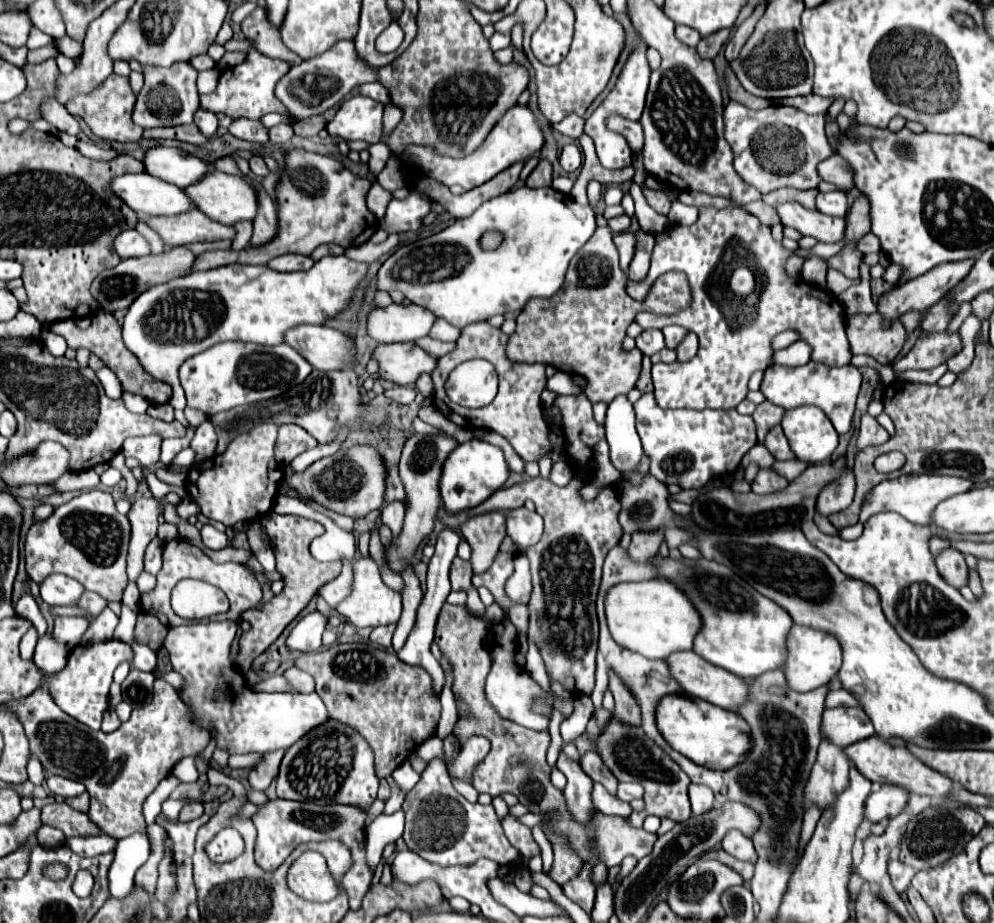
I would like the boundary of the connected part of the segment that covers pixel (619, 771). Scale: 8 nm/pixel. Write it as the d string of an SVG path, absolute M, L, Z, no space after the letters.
M611 721L607 729L597 737L597 753L601 755L603 763L611 769L611 773L619 781L635 781L641 783L645 789L645 813L673 819L675 823L681 823L691 817L687 787L689 777L675 765L675 761L669 759L645 733L641 727L625 727L619 721Z

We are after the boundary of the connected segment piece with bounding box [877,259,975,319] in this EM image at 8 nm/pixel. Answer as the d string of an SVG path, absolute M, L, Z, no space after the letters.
M975 259L949 261L947 265L937 265L931 273L919 275L905 285L899 285L885 293L877 305L885 319L899 319L909 309L929 309L939 301L949 289L953 289L971 271Z

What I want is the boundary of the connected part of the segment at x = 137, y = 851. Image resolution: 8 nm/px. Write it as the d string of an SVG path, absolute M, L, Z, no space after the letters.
M135 833L119 841L115 847L115 861L109 869L109 889L111 897L123 899L133 889L133 877L137 869L149 857L149 839L147 835Z

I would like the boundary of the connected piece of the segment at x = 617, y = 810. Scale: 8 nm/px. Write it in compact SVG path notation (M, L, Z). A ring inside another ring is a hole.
M593 783L593 791L591 791L591 801L595 805L595 809L599 809L601 813L607 815L621 815L621 817L629 817L631 815L631 805L623 803L621 799L611 797L599 783Z

